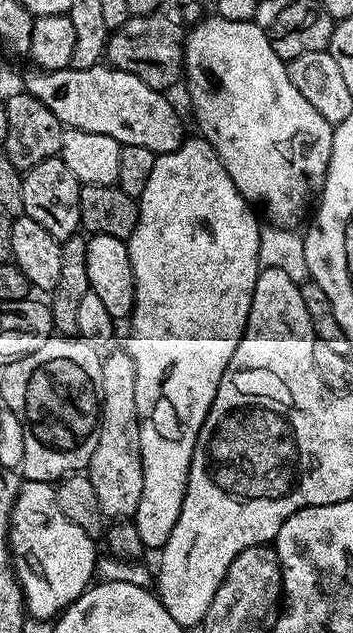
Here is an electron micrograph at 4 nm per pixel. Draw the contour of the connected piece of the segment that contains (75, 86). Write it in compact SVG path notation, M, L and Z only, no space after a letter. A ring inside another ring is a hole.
M106 63L84 69L68 67L52 73L31 71L25 89L40 100L67 129L97 131L97 135L109 135L122 146L149 147L149 151L157 155L177 151L185 140L183 121L160 90L149 87L137 79L137 75L112 69Z

